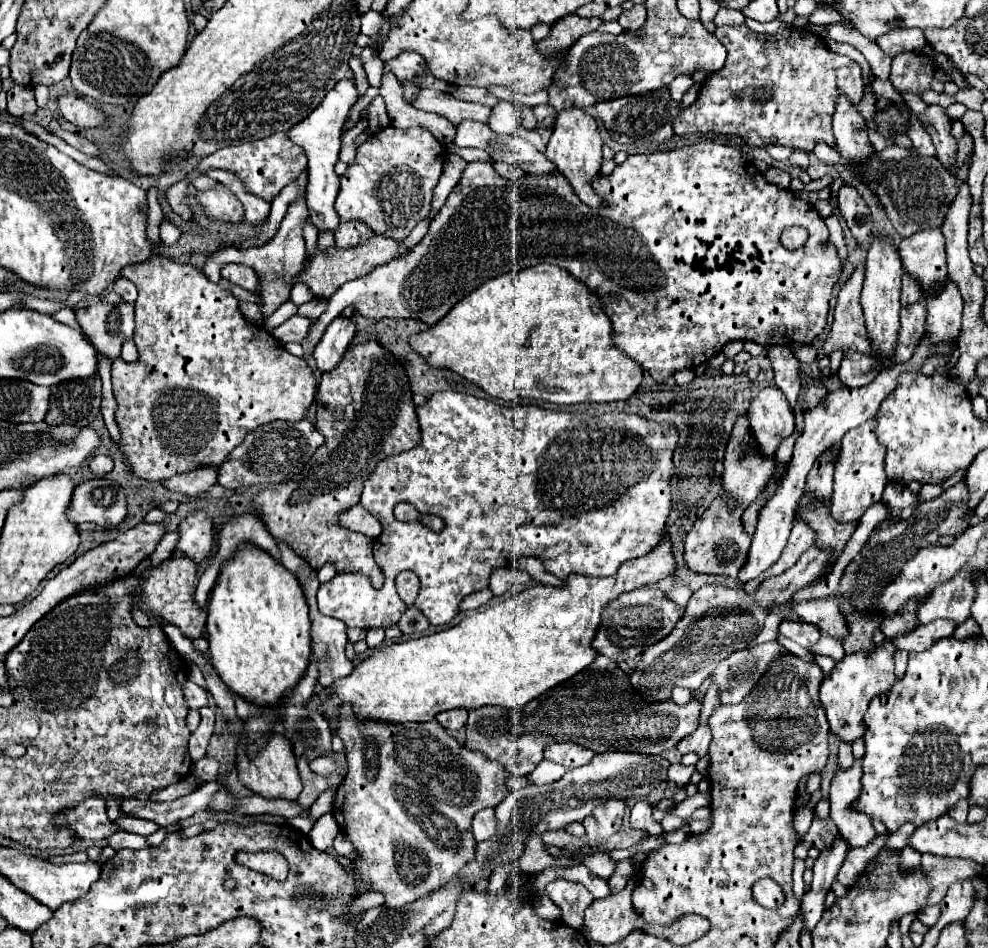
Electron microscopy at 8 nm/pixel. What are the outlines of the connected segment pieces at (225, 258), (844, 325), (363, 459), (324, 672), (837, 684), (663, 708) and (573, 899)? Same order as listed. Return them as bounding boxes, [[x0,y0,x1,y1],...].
[[202,198,308,316],[824,264,872,354],[252,340,420,588],[306,576,352,688],[820,598,924,742],[464,674,702,776],[545,879,594,929]]

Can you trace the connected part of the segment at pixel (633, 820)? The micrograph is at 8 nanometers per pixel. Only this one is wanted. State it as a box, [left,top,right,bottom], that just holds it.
[630,804,662,834]

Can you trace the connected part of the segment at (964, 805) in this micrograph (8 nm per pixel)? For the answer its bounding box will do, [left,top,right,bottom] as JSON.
[948,798,970,822]

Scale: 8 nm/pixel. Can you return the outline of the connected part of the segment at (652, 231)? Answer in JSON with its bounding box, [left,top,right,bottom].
[306,142,842,382]

